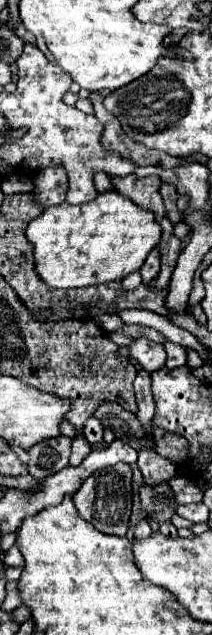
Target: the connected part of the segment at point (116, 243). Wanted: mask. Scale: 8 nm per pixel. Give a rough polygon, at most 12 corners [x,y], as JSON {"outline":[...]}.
{"outline":[[111,189],[29,223],[53,289],[119,281],[161,227]]}

